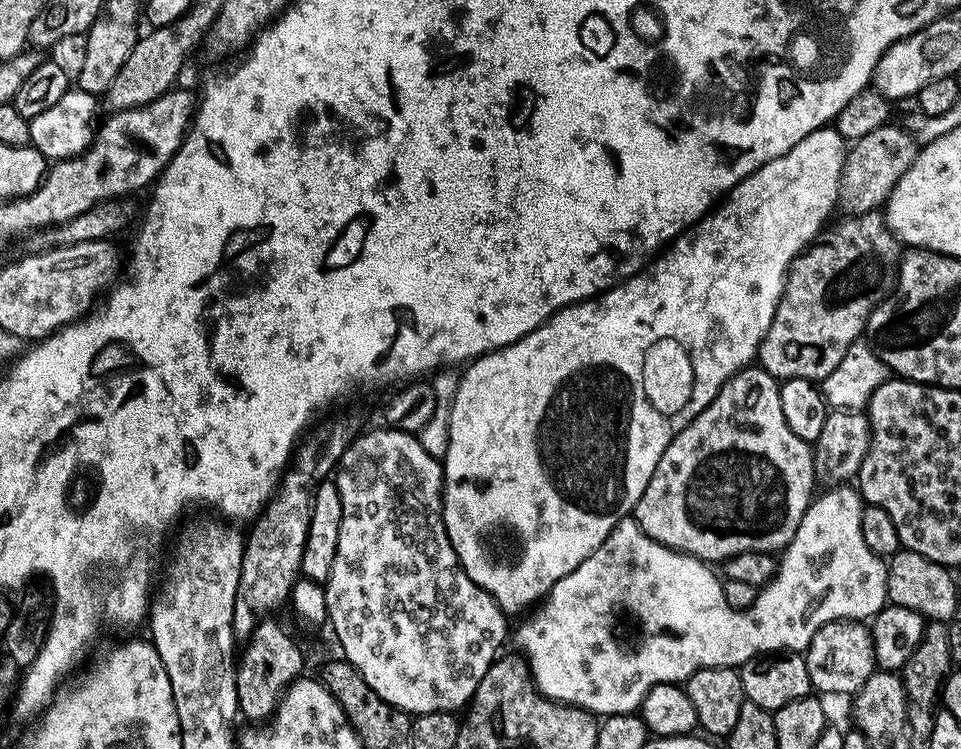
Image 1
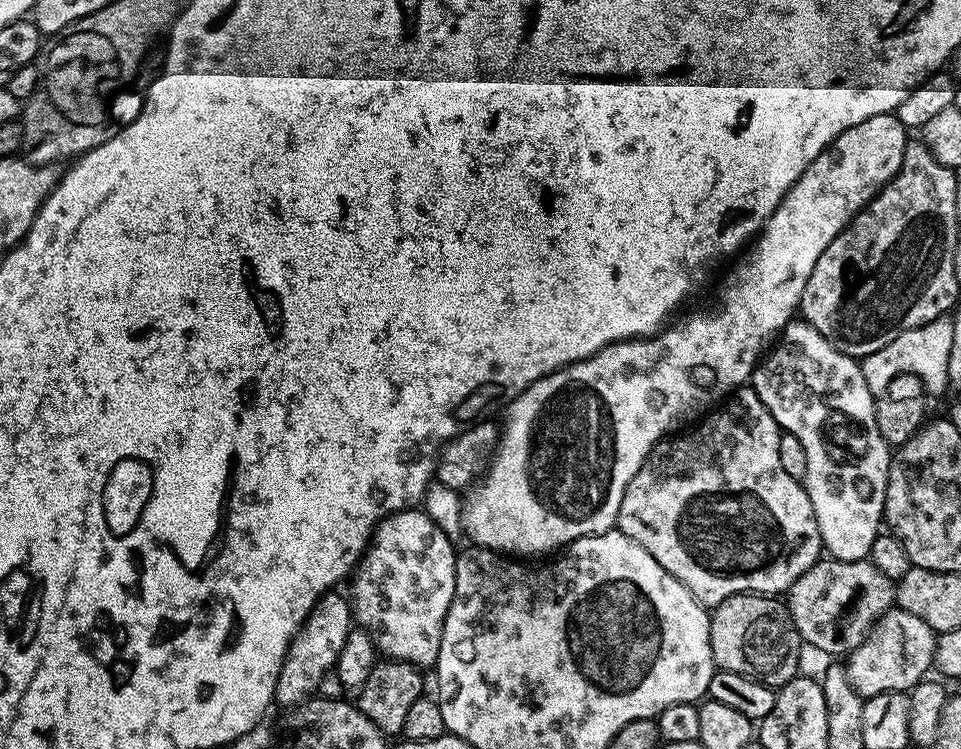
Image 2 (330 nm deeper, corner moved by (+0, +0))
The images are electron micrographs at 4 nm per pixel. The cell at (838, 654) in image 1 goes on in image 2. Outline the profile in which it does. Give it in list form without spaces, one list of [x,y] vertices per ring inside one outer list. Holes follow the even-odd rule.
[[[893,606],[868,632],[868,637],[846,657],[848,677],[865,698],[887,692],[908,692],[929,675],[937,633],[918,614]]]

